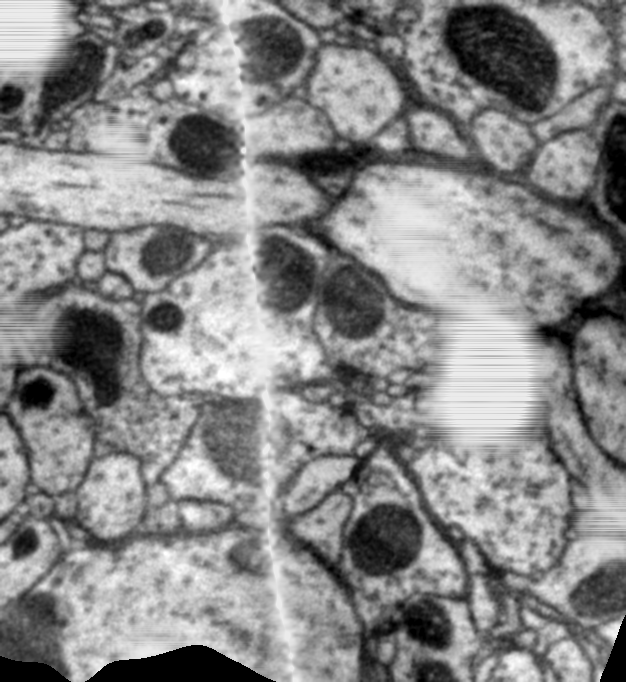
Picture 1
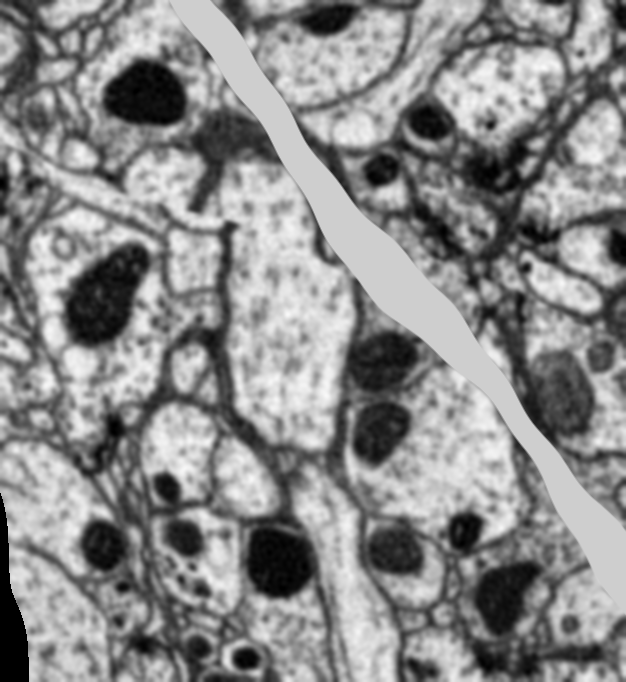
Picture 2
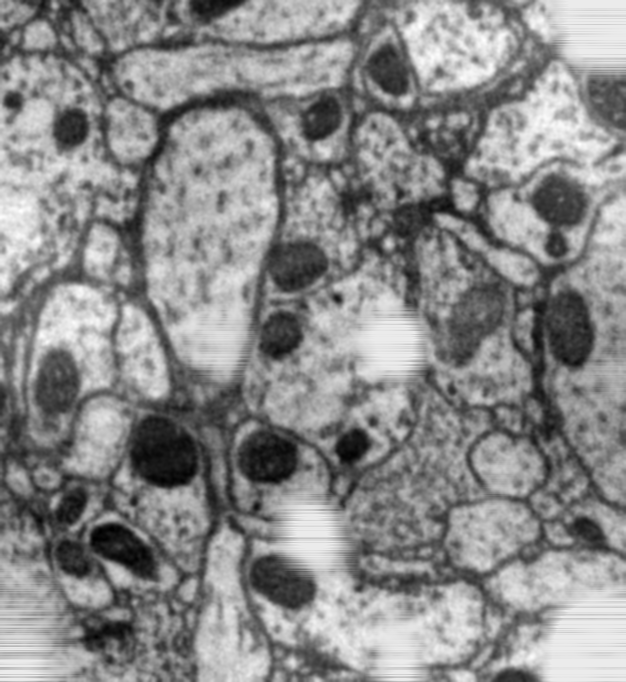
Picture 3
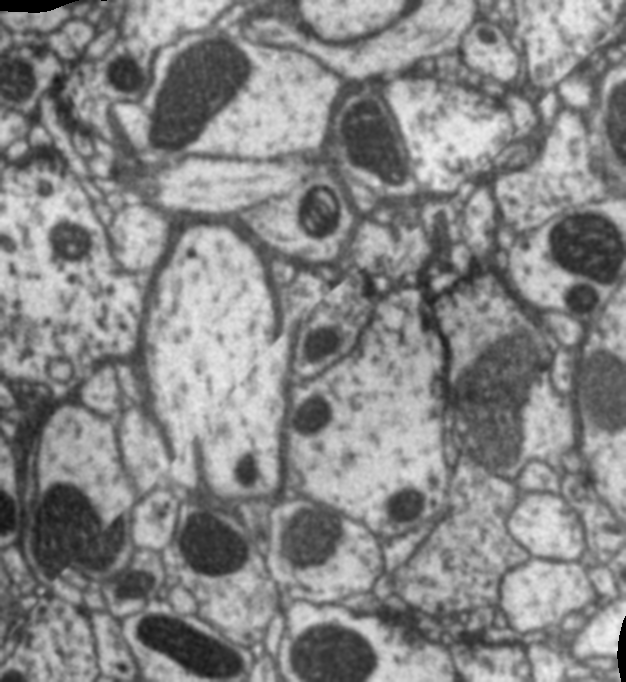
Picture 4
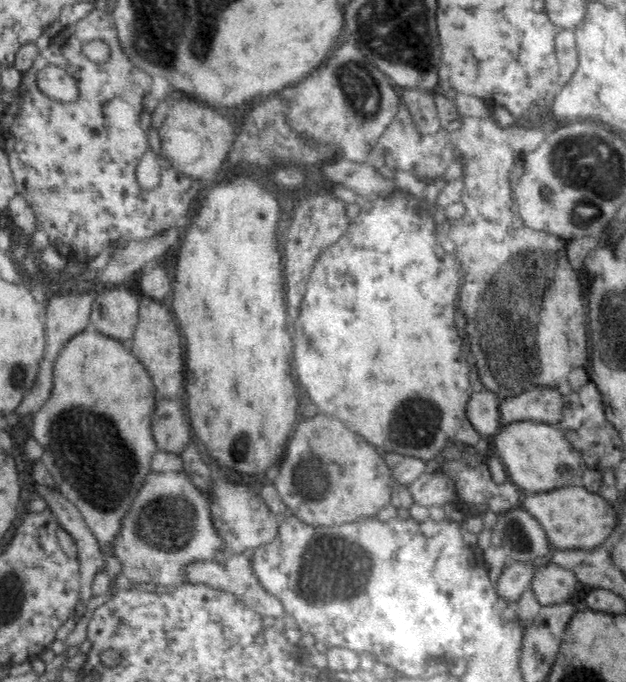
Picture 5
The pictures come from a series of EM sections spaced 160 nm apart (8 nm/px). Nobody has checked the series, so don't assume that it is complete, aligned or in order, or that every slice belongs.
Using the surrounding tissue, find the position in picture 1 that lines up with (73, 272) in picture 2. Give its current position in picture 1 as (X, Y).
(549, 40)

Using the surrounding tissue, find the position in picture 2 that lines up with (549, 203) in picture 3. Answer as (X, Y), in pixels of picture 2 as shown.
(607, 222)

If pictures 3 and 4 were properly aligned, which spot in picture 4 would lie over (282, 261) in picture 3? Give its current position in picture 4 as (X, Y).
(316, 341)

